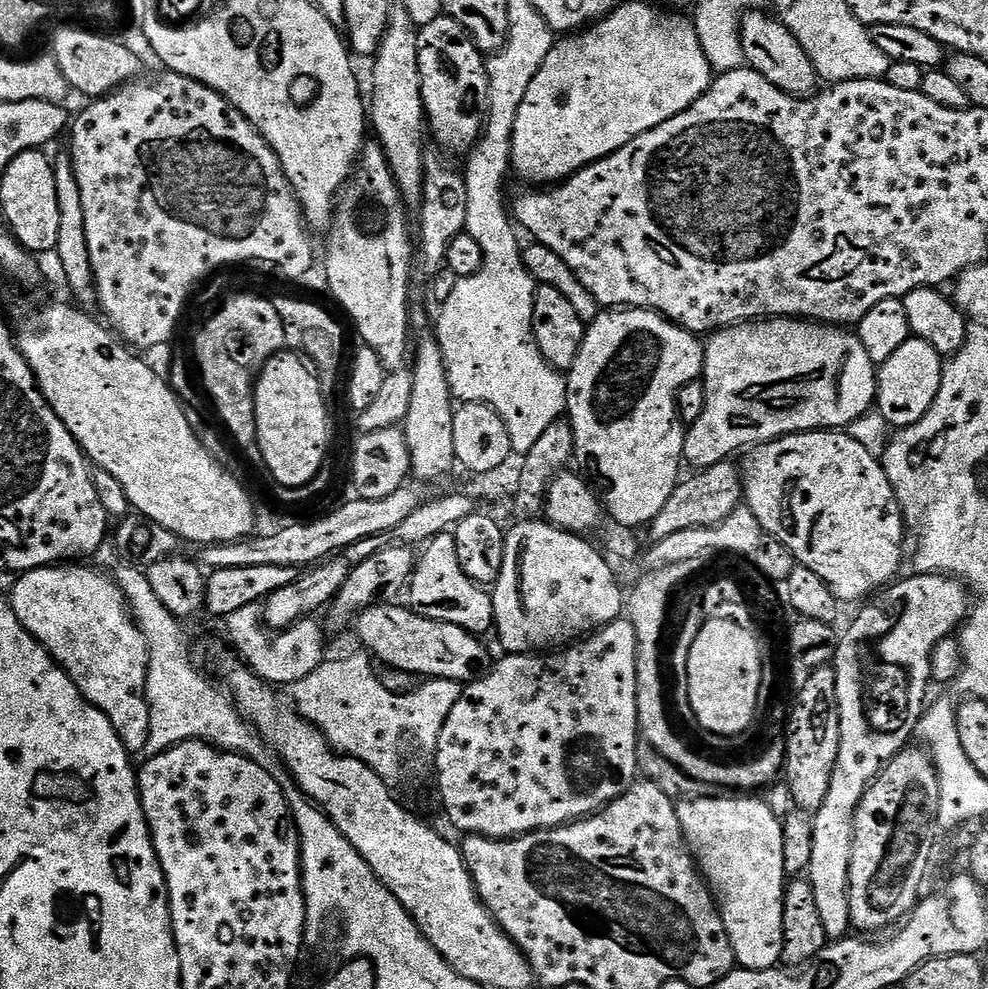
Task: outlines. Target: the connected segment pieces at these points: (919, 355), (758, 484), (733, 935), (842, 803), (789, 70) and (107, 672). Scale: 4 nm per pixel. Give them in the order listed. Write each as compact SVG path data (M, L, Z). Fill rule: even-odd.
M909 338L902 342L898 350L886 358L884 363L879 365L876 374L876 403L875 407L880 408L880 416L888 424L893 424L893 429L899 430L914 426L924 415L926 410L930 410L930 406L934 406L934 398L938 398L938 390L942 382L942 374L944 373L945 361L938 354L938 350L934 350L934 346L930 346L930 342L922 342L915 338Z
M817 430L779 436L776 440L769 440L767 444L755 445L743 457L745 460L744 464L742 463L742 496L747 508L754 514L754 518L758 518L761 529L789 548L799 567L814 570L814 574L818 574L818 578L822 578L822 582L830 586L836 599L841 602L860 600L868 595L871 597L877 590L891 585L897 579L896 571L899 570L900 559L904 556L904 528L906 529L906 517L902 511L902 505L898 502L894 486L886 474L883 463L878 459L877 453L875 456L862 441L855 440L854 437L847 436L848 434L844 430Z
M712 794L697 800L684 800L676 804L678 822L682 826L684 840L692 851L692 859L704 878L704 883L716 899L716 907L726 926L730 946L741 968L766 970L781 963L784 945L782 914L784 913L784 890L786 873L782 862L782 820L776 816L773 805L755 800L752 794Z
M912 574L909 580L902 580L885 587L871 601L873 604L869 608L864 608L857 614L856 621L840 636L834 661L836 705L840 715L838 762L830 778L830 790L826 790L822 806L813 815L814 845L806 873L814 890L814 902L822 928L832 942L845 939L852 928L848 886L853 852L853 818L858 810L858 802L862 802L877 774L906 747L911 741L908 739L919 729L920 717L926 711L924 699L928 696L928 684L932 680L932 648L947 636L953 635L963 625L970 611L970 593L967 587L951 578L939 574Z
M749 10L740 17L740 41L747 67L753 68L766 82L778 86L791 96L806 97L817 91L816 68L810 62L806 50L794 38L783 19L767 16L764 10Z
M49 566L23 573L13 583L10 603L24 629L48 649L52 659L64 669L80 693L95 708L102 710L106 718L110 718L126 751L140 754L144 752L144 741L148 734L148 699L144 697L148 677L146 638L128 610L128 601L111 577L92 566L80 567L84 566Z

